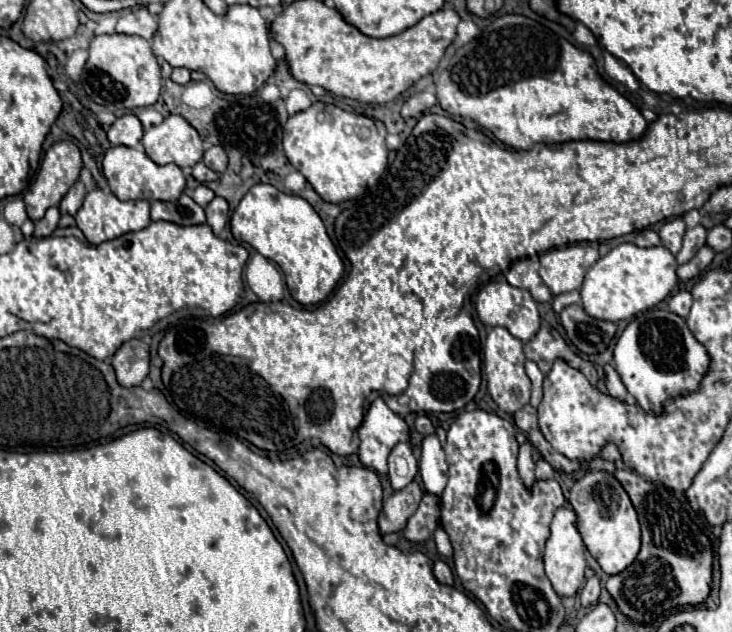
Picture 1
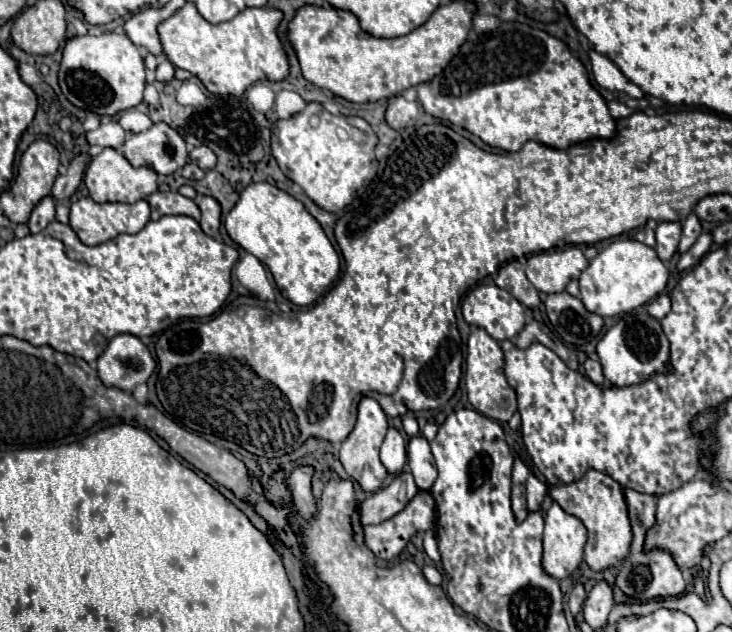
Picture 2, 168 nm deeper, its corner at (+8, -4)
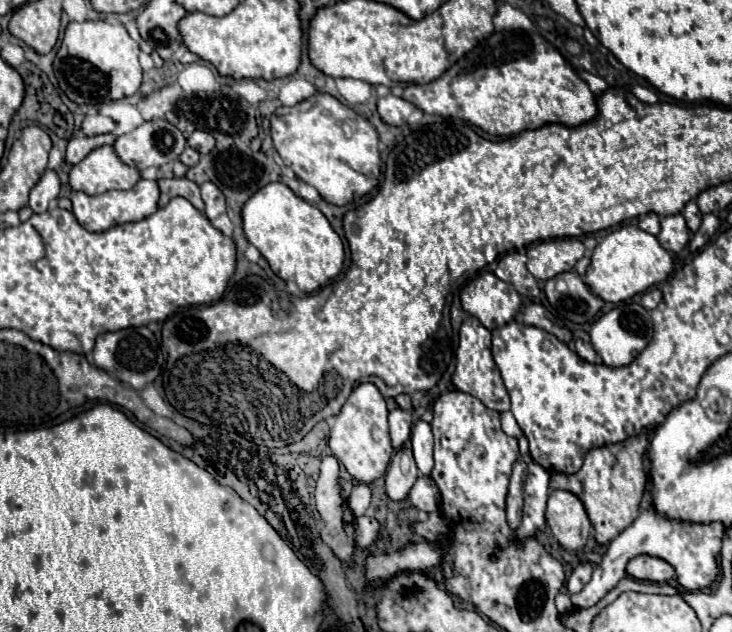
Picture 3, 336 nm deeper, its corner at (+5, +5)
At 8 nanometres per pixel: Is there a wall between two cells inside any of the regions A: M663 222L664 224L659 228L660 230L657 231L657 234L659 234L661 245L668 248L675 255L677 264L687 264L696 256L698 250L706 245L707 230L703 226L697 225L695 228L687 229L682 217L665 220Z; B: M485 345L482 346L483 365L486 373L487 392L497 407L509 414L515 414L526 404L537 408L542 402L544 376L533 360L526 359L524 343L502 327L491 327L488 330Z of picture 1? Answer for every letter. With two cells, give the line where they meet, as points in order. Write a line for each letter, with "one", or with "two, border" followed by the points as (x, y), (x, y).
A: two, border (687, 229), (683, 233), (681, 248), (674, 254)
B: two, border (527, 359), (524, 362), (524, 368), (531, 382), (528, 403)

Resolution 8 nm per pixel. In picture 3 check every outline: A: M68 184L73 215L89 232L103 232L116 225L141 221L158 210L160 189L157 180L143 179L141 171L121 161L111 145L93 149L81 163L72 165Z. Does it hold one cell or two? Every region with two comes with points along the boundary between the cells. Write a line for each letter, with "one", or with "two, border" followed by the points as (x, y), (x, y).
A: two, border (141, 177), (128, 189), (106, 190), (101, 194), (93, 195), (81, 190), (71, 191)

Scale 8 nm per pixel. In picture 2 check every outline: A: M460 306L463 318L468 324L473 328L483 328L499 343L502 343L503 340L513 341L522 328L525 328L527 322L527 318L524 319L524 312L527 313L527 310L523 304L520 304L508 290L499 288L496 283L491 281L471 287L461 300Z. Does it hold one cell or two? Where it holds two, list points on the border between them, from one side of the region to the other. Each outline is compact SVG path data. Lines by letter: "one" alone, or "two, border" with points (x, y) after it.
A: one

